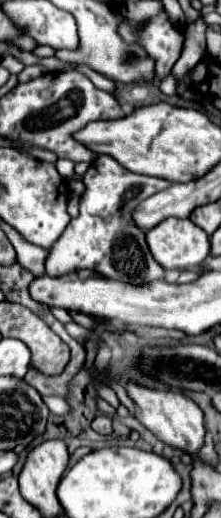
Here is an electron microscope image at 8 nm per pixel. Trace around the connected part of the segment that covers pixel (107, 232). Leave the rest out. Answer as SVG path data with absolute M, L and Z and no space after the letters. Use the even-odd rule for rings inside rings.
M100 155L90 163L82 181L86 191L80 197L80 215L68 223L60 239L52 245L46 261L46 273L60 277L72 271L92 269L106 279L128 281L136 285L164 279L164 269L152 257L146 245L146 233L136 227L132 213L140 201L168 189L170 181L126 171L116 163L116 159L106 155Z

